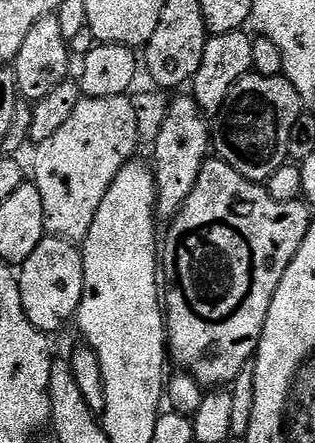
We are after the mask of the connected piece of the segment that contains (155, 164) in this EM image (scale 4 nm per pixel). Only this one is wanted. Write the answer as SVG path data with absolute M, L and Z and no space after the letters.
M192 96L172 98L168 102L168 113L159 128L151 160L153 182L157 184L156 212L162 218L165 216L165 219L171 219L181 210L181 204L193 190L201 164L207 160L211 149L211 129L207 121L205 125L204 119L203 111L198 108Z

